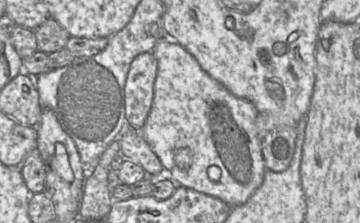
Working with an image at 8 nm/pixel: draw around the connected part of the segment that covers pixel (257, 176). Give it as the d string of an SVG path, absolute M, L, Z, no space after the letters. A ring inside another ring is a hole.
M165 34L164 37L156 43L152 52L157 59L157 76L154 83L154 98L145 125L139 132L164 167L163 176L169 176L177 185L216 197L231 207L244 204L262 184L266 170L255 124L258 116L256 107L250 101L234 96L220 82L205 72L193 55L176 41L166 37Z

